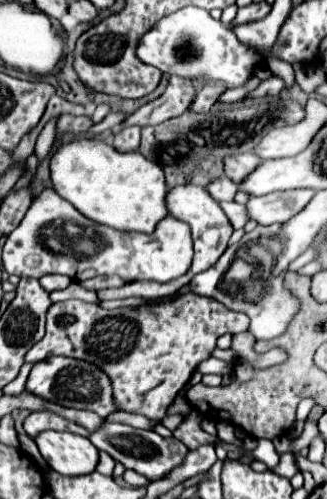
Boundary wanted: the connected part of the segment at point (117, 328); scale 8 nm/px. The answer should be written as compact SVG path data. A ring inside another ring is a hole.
M187 293L165 305L103 309L79 299L53 303L47 311L47 333L27 355L27 363L51 355L65 355L95 363L113 383L119 409L161 421L175 395L189 383L195 367L209 357L215 341L225 333L243 333L249 327L245 313L231 311L217 299Z

